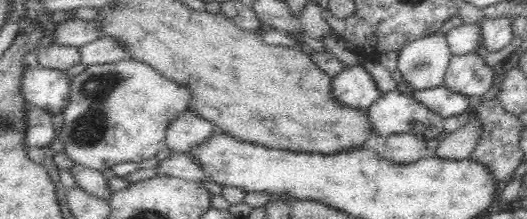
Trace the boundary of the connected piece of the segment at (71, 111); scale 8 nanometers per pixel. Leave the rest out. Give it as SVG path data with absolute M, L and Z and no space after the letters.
M129 58L107 64L92 64L91 66L87 66L83 72L73 76L69 82L71 98L69 99L68 106L59 112L63 115L63 125L60 133L57 133L55 138L60 139L63 152L67 154L68 157L71 157L74 163L81 164L87 168L92 168L101 172L103 172L103 170L107 170L107 168L113 168L115 164L119 164L120 162L139 163L142 160L154 157L159 150L166 147L166 131L168 130L169 122L171 122L171 120L173 120L179 112L183 112L183 110L191 110L193 96L191 89L184 85L178 85L176 81L170 81L164 76L161 76L161 74L151 68L151 66L141 61Z

